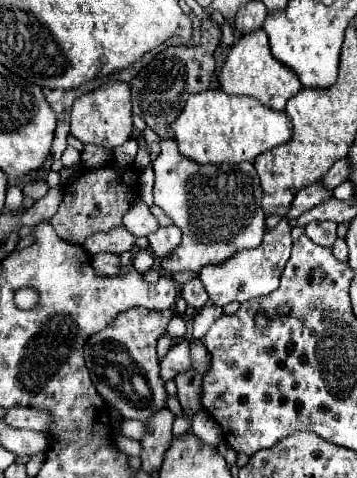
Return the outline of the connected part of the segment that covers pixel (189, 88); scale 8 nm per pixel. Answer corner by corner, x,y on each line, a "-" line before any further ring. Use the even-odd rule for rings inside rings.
205,18
201,22
201,40
193,46
167,46
165,50
157,52
153,60
131,80
131,92
133,92
133,114
137,114
145,120
145,124
161,138
173,138
171,122
181,114
189,94
201,92
209,86
215,60
213,52
221,40
219,24
213,18

